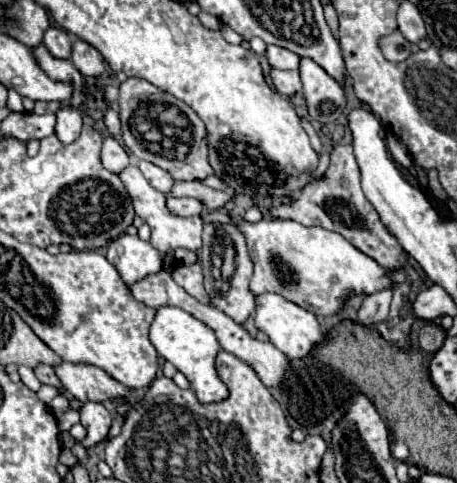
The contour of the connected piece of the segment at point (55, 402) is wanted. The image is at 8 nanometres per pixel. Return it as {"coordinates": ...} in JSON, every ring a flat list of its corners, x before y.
{"coordinates":[[55,396,51,402,49,402,49,408,53,410,53,414,57,418,61,418,67,410,69,410,69,398,67,396]]}

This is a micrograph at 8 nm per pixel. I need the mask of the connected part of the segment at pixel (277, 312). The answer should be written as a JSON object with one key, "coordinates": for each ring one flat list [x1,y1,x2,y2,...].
{"coordinates":[[261,294,255,298,257,302,257,314,255,314,255,326,263,330,269,340,289,358,305,358,311,354,311,350,323,342,323,334,319,328,319,322,315,314,299,308,297,304,285,300,279,294]]}

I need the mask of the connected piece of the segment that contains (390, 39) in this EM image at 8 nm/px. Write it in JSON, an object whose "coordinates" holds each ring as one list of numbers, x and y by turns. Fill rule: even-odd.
{"coordinates":[[393,30,391,34,383,36,379,40,379,46,389,62,403,62,411,54,411,44,403,38,403,34,399,34,399,30]]}

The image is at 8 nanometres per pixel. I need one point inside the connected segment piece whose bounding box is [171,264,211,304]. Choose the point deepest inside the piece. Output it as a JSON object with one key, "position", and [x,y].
{"position":[189,277]}

